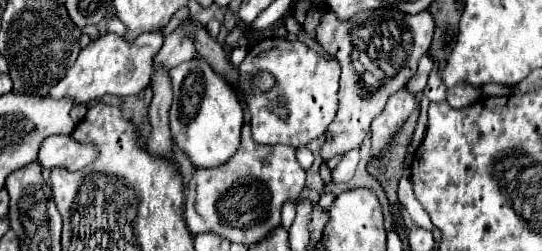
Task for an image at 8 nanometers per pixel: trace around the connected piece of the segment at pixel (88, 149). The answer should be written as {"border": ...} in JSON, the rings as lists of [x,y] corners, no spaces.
{"border":[[[71,135],[47,137],[39,149],[39,163],[45,169],[63,167],[67,171],[79,171],[93,163],[97,157],[97,147],[91,143],[79,143]]]}

